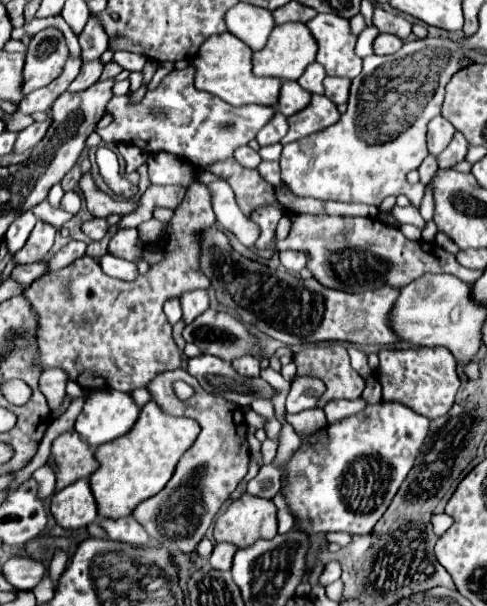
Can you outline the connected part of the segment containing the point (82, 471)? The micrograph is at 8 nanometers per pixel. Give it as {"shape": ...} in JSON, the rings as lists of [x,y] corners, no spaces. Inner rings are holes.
{"shape":[[[73,429],[53,441],[47,465],[57,477],[55,491],[61,491],[77,479],[89,477],[99,467],[89,445]]]}

